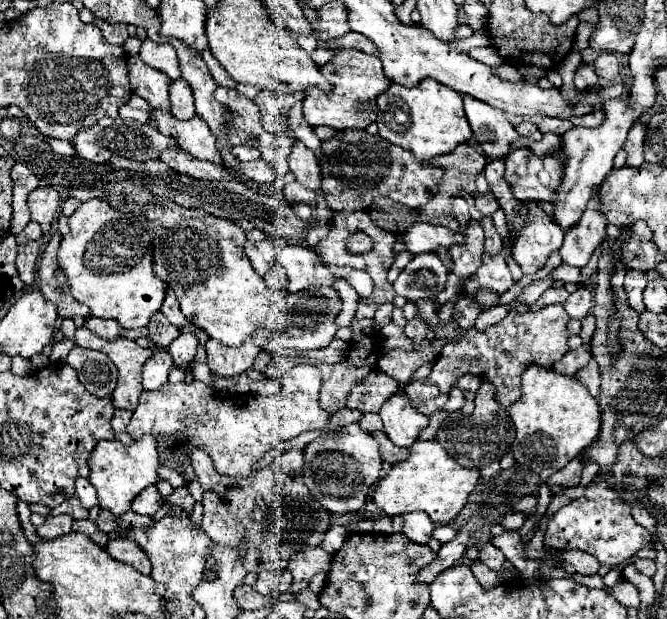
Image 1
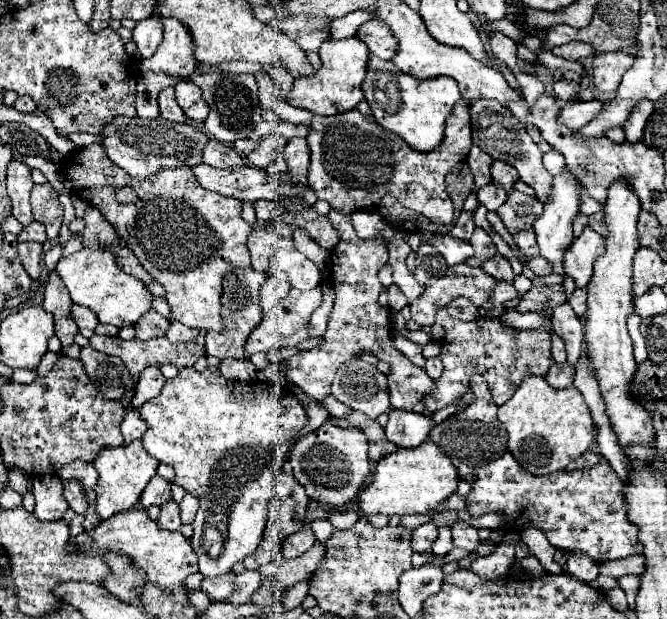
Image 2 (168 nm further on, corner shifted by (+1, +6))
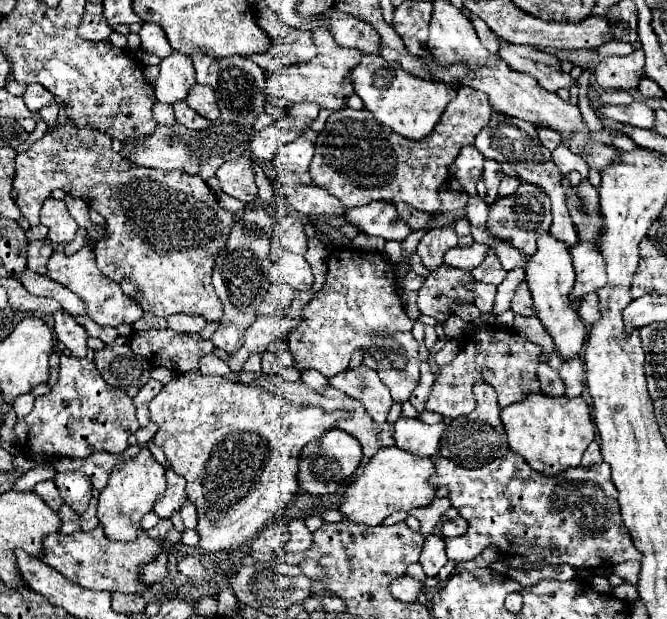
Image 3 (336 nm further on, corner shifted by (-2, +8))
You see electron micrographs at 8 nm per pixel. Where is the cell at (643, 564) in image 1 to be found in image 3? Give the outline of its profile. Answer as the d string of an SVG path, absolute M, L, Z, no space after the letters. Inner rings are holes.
M631 560L631 562L621 562L621 564L617 564L617 566L613 566L613 574L617 574L617 576L621 576L625 582L629 582L629 584L637 584L637 574L639 574L639 562L637 560Z

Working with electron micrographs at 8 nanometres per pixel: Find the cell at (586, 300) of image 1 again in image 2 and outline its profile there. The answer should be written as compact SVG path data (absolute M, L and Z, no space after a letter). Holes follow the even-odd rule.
M576 288L572 292L572 296L568 298L568 304L574 308L576 316L582 318L586 314L586 290L584 288Z

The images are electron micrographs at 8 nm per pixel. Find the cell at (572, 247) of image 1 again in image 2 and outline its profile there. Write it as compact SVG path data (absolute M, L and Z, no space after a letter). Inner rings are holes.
M584 226L582 234L574 238L572 246L564 254L564 272L576 280L578 288L586 288L592 278L592 264L596 256L604 252L604 236Z

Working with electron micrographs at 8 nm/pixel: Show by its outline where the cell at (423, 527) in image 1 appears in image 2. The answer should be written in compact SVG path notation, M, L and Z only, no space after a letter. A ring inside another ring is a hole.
M430 520L430 522L426 522L426 524L422 524L422 526L418 526L418 528L412 530L410 546L416 552L426 552L434 544L436 536L438 536L438 526Z

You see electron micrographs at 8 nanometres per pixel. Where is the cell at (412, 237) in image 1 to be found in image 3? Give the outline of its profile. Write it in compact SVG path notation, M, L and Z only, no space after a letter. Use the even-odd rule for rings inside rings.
M475 242L473 246L469 246L469 248L459 248L459 246L455 246L455 248L451 248L451 250L445 254L445 262L447 262L449 266L453 266L453 268L471 272L473 268L477 268L477 266L485 260L487 248L489 248L489 246L477 244L477 242Z

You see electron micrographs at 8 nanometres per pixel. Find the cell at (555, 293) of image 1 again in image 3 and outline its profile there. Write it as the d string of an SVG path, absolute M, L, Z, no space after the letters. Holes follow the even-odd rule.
M527 282L519 284L515 290L515 296L511 300L511 310L519 316L533 316L533 304L531 304L531 294L527 288Z

